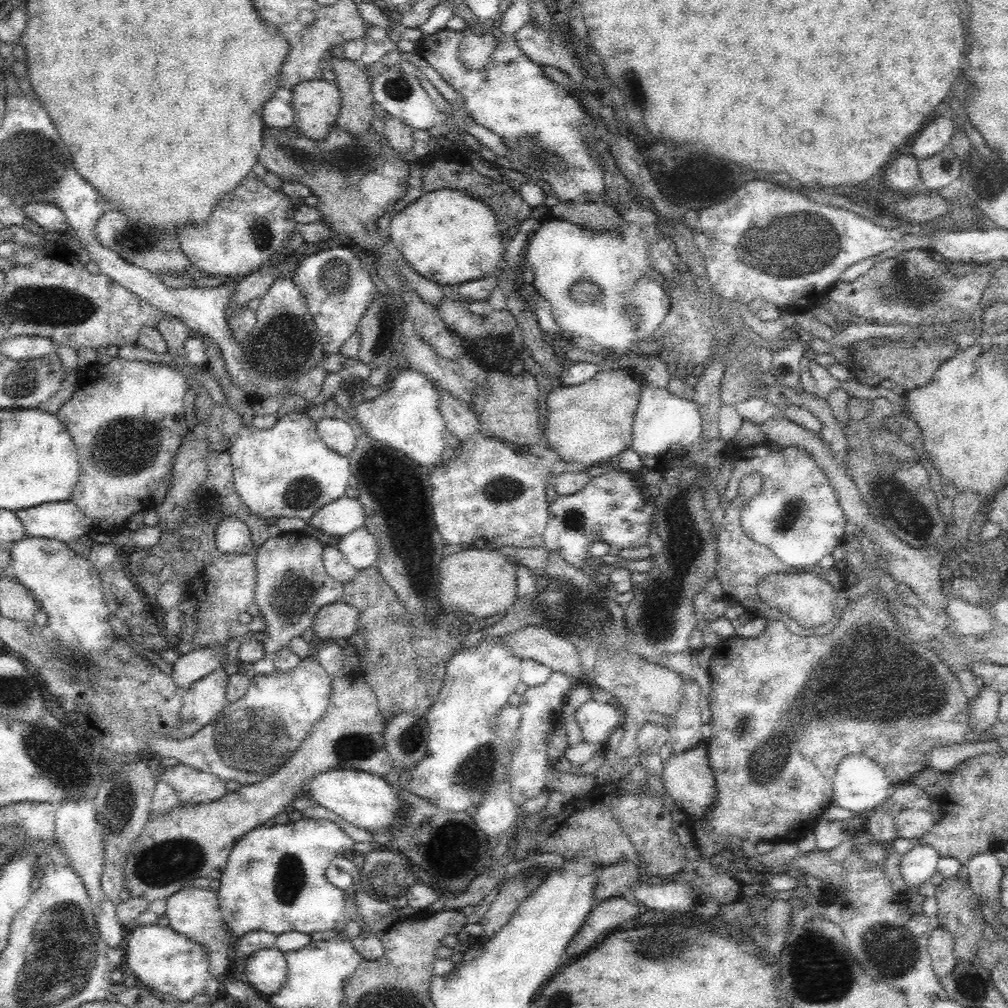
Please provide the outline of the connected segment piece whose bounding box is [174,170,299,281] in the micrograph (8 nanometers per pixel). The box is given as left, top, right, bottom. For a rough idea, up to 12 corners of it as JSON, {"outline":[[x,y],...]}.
{"outline":[[252,170],[174,234],[237,281],[287,250],[299,205]]}

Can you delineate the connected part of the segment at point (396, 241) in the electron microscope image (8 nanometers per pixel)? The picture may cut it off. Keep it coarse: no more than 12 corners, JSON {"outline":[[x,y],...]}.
{"outline":[[460,190],[425,192],[388,238],[441,286],[495,276],[494,211]]}

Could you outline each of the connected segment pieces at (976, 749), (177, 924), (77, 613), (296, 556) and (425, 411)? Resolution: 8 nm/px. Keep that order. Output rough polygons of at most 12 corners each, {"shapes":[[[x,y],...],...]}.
{"shapes":[[[996,738],[934,748],[928,766],[951,772],[960,763],[1004,751]],[[215,885],[178,889],[167,899],[172,930],[200,944],[222,985],[235,938]],[[27,537],[9,573],[49,616],[42,636],[110,650],[102,577],[59,540]],[[304,532],[256,550],[255,601],[269,675],[276,652],[340,601],[344,583],[323,565],[325,545]],[[421,372],[351,413],[374,440],[420,466],[449,444],[440,395]]]}

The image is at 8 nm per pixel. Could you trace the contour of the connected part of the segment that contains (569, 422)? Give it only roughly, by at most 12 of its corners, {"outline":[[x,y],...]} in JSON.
{"outline":[[601,368],[545,400],[544,439],[564,462],[631,447],[640,377]]}

